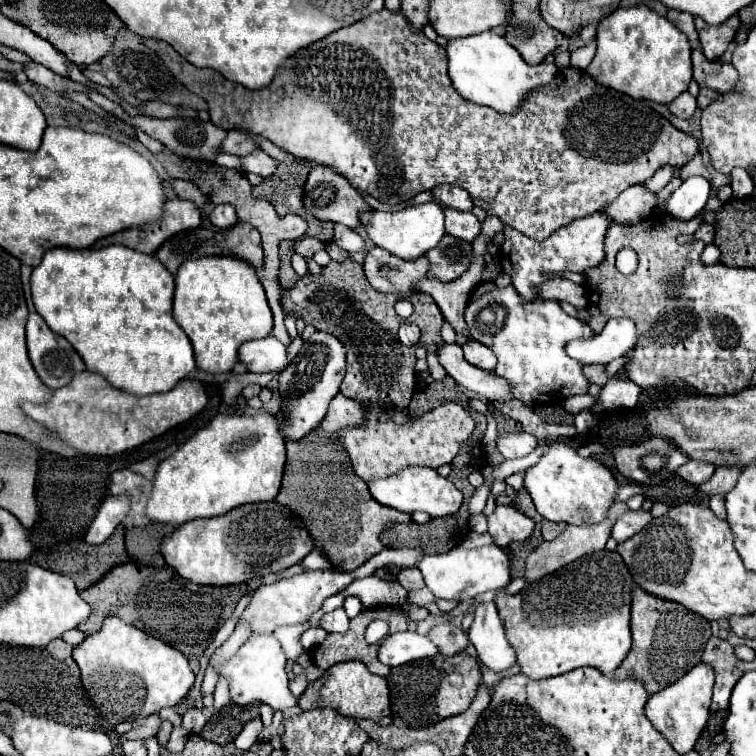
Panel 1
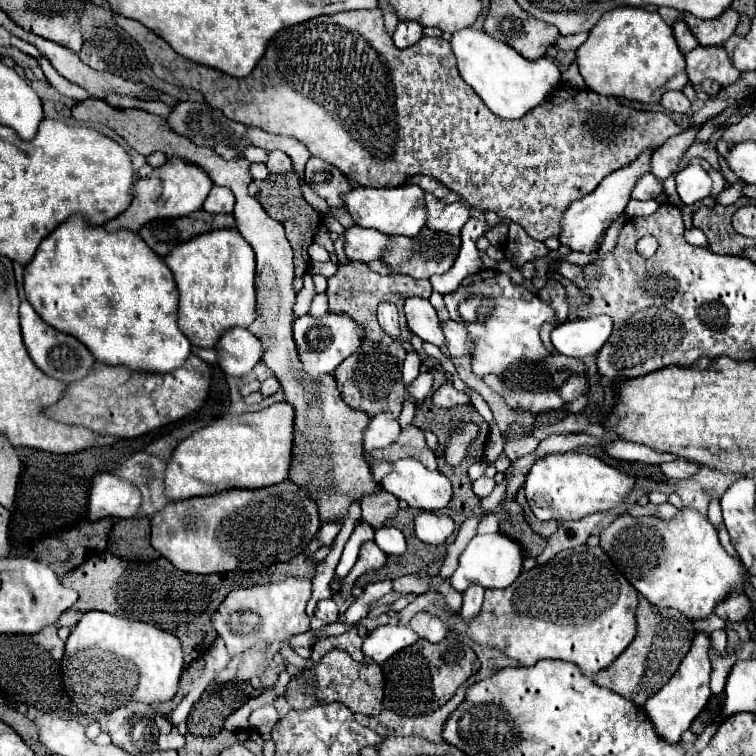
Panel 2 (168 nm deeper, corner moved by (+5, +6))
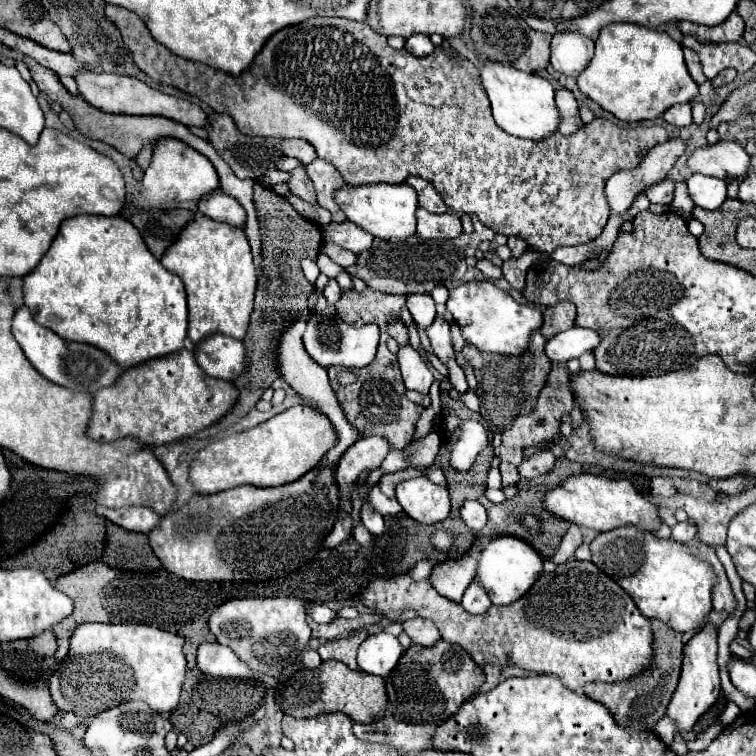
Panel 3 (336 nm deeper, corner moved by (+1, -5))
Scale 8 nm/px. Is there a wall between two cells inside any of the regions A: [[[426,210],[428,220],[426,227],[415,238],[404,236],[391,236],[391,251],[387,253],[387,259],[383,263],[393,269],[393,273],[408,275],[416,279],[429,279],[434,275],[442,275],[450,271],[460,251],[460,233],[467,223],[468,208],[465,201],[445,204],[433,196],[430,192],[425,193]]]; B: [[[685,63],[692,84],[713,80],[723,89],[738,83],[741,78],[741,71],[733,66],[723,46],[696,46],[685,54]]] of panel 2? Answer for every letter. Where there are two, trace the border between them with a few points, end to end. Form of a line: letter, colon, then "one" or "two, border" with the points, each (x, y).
A: two, border (426, 227), (442, 231), (458, 235)
B: one

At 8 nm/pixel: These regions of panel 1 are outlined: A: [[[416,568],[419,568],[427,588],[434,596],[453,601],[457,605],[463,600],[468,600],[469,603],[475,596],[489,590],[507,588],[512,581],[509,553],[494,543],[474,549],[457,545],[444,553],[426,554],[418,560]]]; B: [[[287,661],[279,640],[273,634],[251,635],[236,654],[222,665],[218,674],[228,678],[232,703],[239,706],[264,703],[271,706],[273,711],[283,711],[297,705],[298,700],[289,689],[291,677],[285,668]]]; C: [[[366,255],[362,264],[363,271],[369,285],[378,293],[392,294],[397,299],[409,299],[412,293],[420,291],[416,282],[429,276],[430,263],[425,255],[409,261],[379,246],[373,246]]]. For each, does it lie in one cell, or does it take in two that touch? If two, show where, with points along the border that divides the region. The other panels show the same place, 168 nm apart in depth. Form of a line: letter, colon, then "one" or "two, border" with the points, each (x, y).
A: one
B: one
C: one

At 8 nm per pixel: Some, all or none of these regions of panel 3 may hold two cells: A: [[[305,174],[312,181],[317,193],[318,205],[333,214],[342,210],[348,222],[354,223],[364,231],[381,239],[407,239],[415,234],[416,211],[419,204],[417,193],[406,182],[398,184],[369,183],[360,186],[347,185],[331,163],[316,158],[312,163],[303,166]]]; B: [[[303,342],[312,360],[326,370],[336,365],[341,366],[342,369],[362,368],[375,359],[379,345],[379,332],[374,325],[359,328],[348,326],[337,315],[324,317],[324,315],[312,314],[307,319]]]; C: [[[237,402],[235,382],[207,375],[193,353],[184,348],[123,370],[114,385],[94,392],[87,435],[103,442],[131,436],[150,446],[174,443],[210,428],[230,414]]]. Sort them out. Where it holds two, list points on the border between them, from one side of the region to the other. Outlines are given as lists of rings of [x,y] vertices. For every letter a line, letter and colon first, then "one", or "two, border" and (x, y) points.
A: two, border (344, 184), (333, 193), (333, 200), (340, 209)
B: one
C: one

